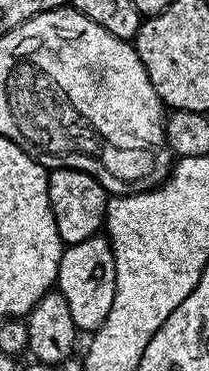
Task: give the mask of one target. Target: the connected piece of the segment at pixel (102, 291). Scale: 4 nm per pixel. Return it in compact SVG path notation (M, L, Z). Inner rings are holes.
M97 233L86 241L65 246L56 281L59 291L66 297L66 305L70 305L70 317L74 317L76 328L94 333L106 321L114 305L116 266L111 243Z

